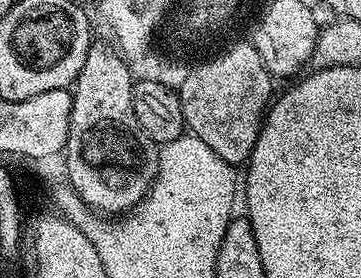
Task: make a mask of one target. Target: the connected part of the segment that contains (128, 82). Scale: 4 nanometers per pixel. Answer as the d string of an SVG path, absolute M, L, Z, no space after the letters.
M91 42L84 69L72 84L72 117L64 148L64 162L68 165L65 178L91 211L118 217L150 192L158 172L160 147L136 121L132 109L136 79L130 76L131 64L106 43Z

